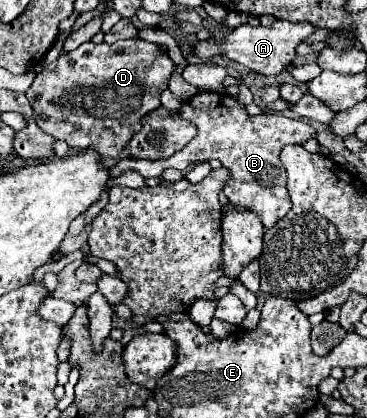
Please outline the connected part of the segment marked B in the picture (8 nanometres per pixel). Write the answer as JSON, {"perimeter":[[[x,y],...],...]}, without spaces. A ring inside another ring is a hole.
{"perimeter":[[[198,92],[190,100],[186,100],[180,108],[180,116],[188,122],[192,122],[198,130],[198,134],[184,146],[180,152],[166,160],[148,162],[148,160],[134,160],[124,158],[118,160],[108,172],[112,178],[124,174],[126,170],[136,170],[144,178],[156,178],[166,168],[178,168],[186,170],[192,162],[206,162],[206,160],[220,160],[222,166],[230,170],[230,178],[224,186],[224,194],[234,206],[240,206],[248,212],[254,212],[264,228],[274,226],[284,214],[290,210],[292,202],[288,202],[288,190],[286,190],[286,174],[284,166],[280,162],[280,150],[288,144],[304,144],[310,138],[316,138],[316,128],[304,120],[288,118],[276,112],[264,112],[260,116],[250,116],[246,112],[246,106],[228,94],[218,92]]]}

